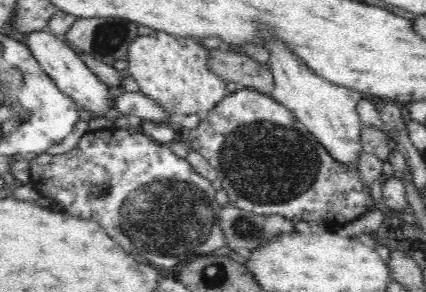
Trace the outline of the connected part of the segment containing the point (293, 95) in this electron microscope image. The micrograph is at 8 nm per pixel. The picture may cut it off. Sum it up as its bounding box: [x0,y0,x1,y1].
[267,41,364,167]

